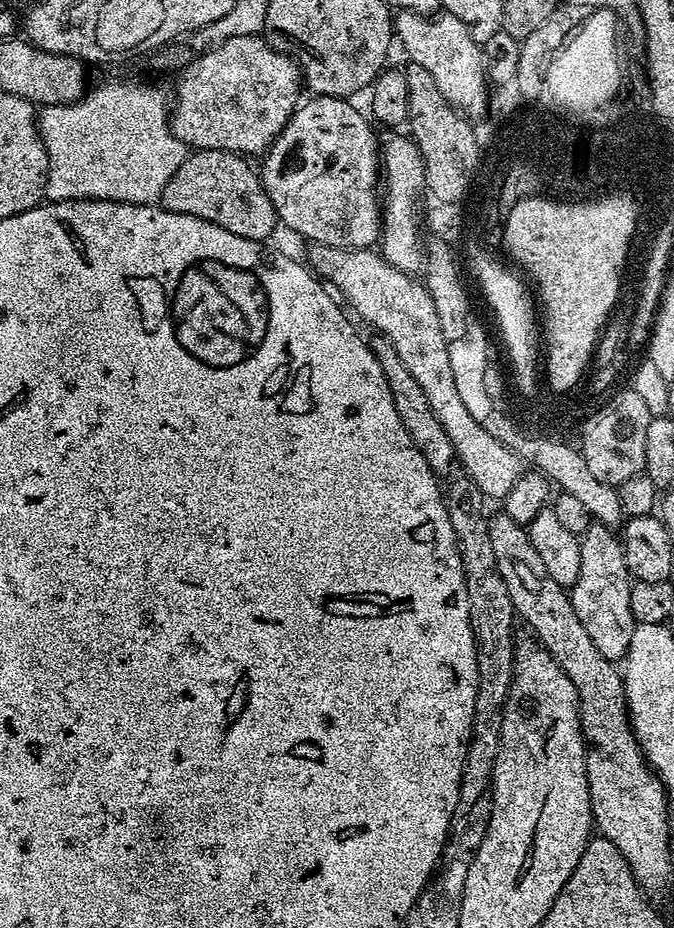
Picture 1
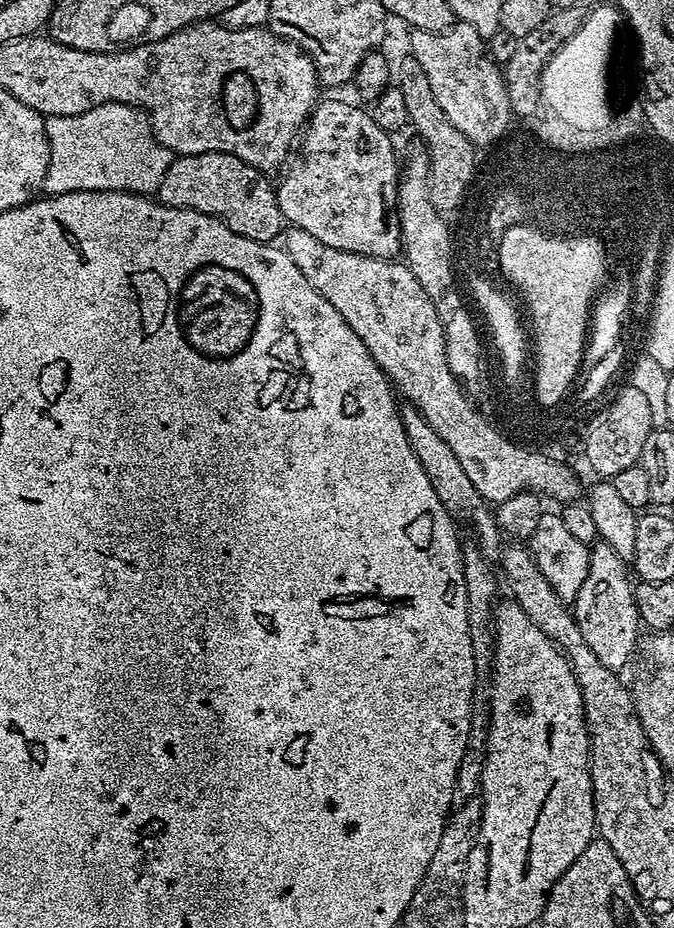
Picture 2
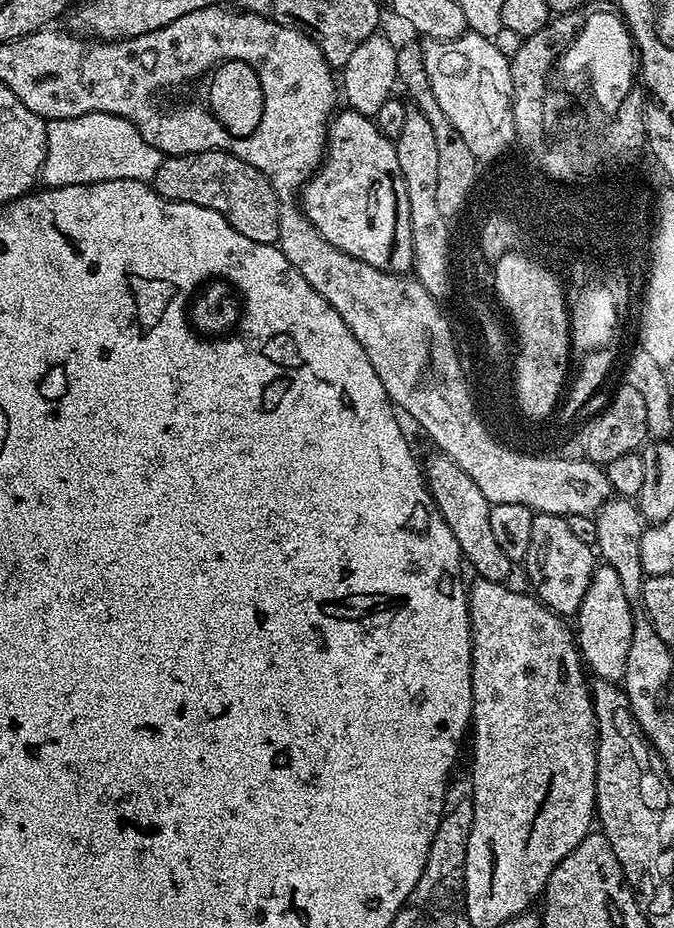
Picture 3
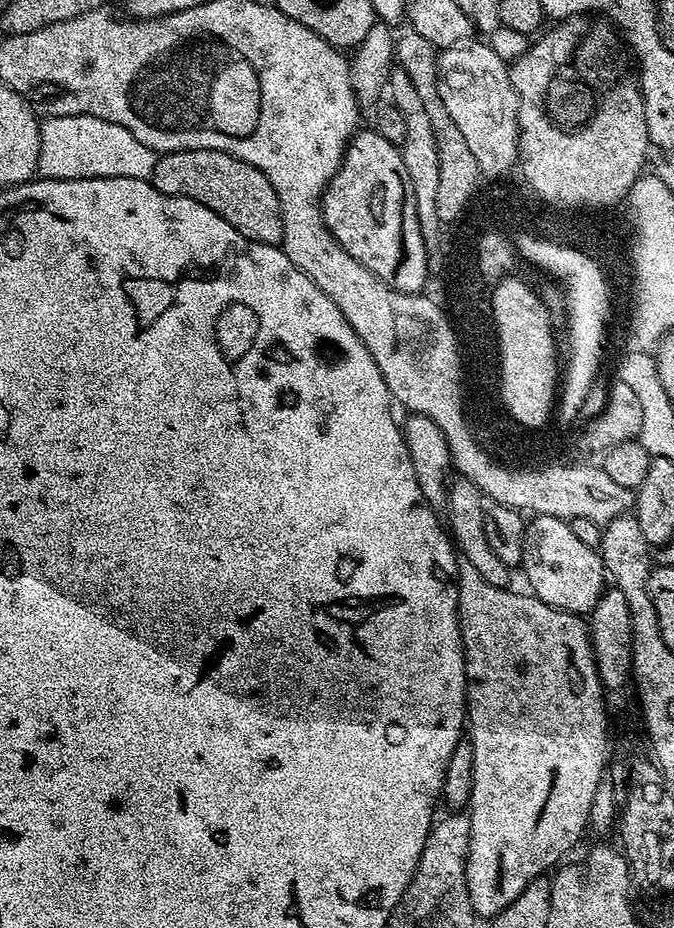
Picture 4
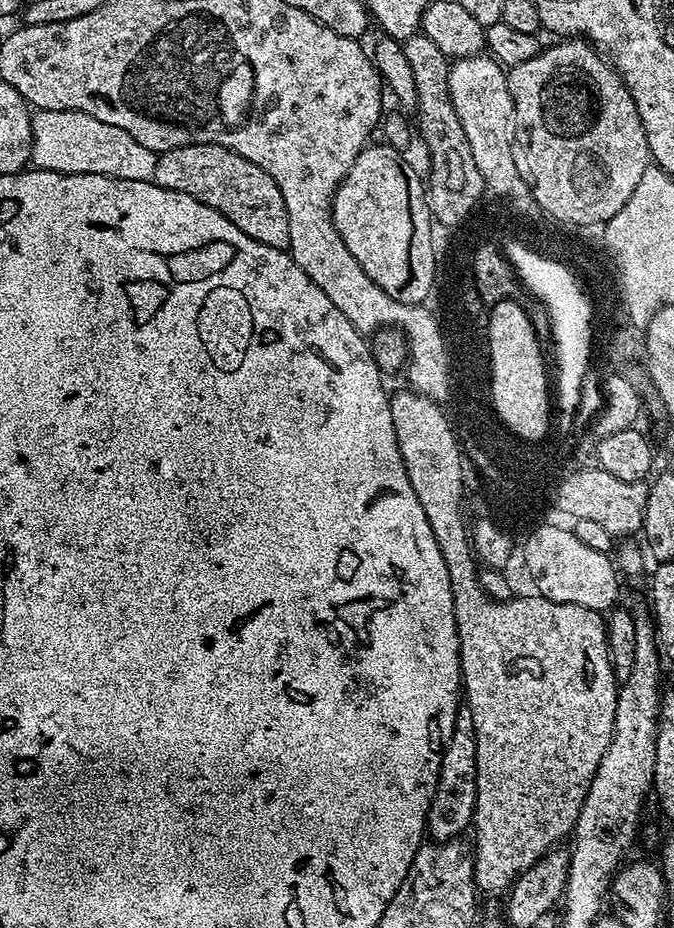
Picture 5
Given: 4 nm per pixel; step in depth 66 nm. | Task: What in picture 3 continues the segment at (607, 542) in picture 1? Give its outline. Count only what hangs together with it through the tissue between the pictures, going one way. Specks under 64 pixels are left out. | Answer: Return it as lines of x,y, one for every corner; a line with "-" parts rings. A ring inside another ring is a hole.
601,563
592,572
592,581
582,598
582,606
574,617
576,646
587,671
597,679
620,684
626,674
626,657
630,655
630,638
634,638
632,603
622,590
617,571

